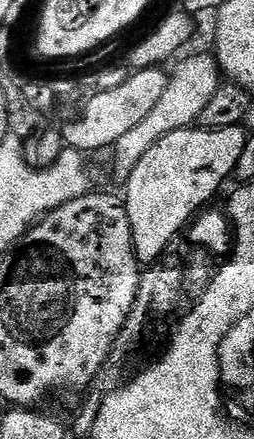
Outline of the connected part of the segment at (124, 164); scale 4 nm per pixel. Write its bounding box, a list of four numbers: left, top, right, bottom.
[112,54,220,185]

